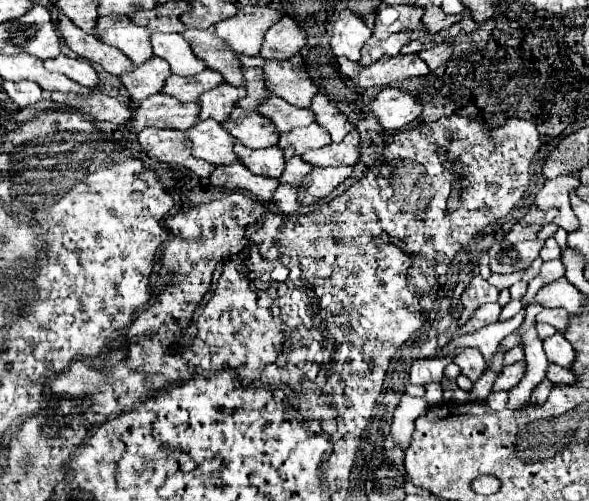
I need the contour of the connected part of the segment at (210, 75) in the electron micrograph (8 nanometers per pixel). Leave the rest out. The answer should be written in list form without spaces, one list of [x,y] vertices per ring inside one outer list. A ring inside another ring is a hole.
[[[205,69],[205,73],[197,73],[193,77],[171,75],[165,81],[161,93],[167,93],[167,95],[171,95],[171,97],[183,101],[183,103],[187,103],[187,101],[197,101],[201,93],[217,87],[219,83],[223,83],[223,77],[219,73],[215,73],[215,71]]]

